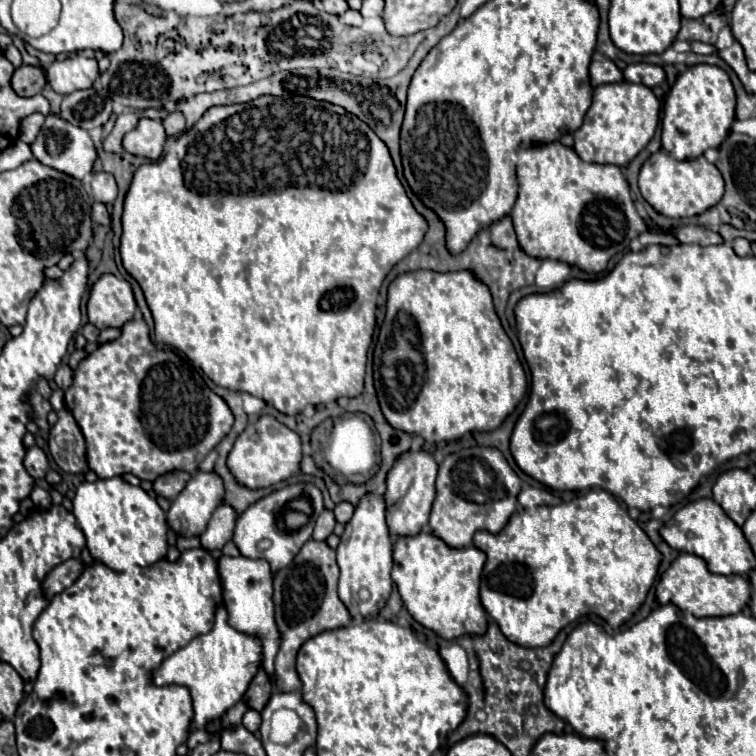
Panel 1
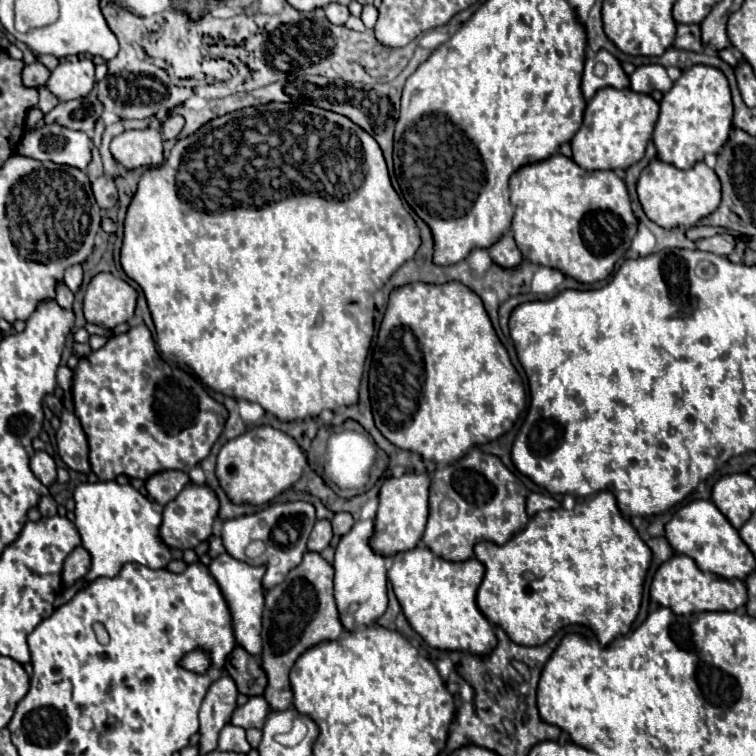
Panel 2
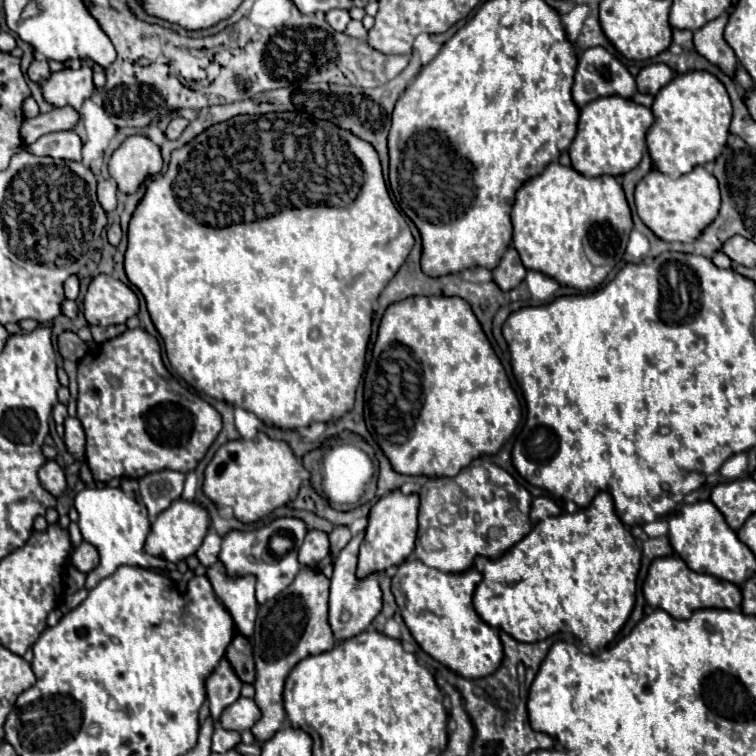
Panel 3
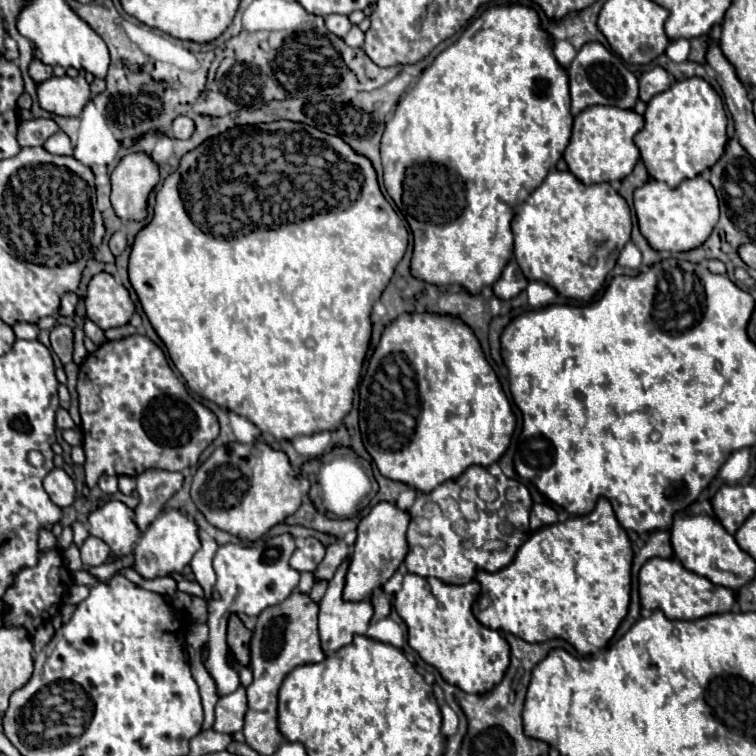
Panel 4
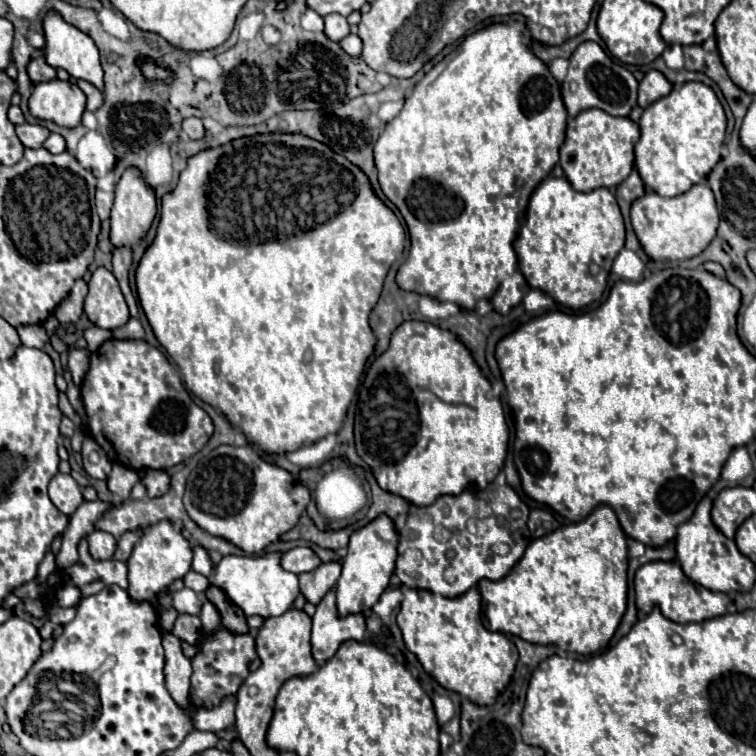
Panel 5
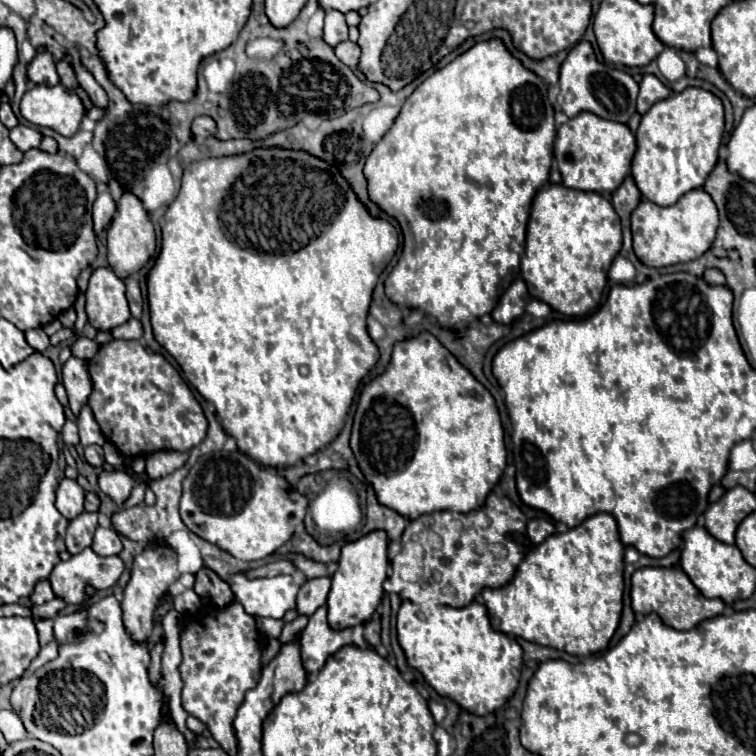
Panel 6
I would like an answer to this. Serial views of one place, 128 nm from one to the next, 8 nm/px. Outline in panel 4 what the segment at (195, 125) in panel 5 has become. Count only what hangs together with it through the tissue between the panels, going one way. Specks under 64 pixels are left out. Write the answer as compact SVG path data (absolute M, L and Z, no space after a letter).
M178 116L174 122L172 122L172 128L170 128L170 136L172 138L180 138L180 140L186 140L190 138L194 132L194 122L186 116Z

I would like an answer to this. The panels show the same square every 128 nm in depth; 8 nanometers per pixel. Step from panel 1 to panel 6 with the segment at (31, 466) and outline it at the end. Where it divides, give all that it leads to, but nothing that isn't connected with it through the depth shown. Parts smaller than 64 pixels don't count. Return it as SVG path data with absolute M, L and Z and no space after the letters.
M64 478L56 490L56 508L68 520L76 518L84 512L84 490L78 486L76 480Z

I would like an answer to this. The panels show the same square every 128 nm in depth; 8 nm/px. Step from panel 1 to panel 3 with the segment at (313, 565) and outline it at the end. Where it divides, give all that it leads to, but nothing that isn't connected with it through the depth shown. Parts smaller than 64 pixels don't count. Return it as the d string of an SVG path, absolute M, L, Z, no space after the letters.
M302 568L292 580L292 584L280 592L280 596L268 600L260 606L256 618L256 632L252 636L254 662L256 662L256 704L262 712L262 718L254 724L252 732L258 742L268 740L274 732L284 726L286 710L284 710L284 680L290 670L306 656L320 654L332 650L336 638L332 636L332 628L328 624L328 586L330 580L316 568Z

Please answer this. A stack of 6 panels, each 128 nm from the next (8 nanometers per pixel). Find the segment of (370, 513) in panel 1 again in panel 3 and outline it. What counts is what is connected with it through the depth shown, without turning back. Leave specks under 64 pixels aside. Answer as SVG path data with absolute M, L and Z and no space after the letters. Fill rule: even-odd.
M358 532L340 550L340 554L334 560L334 574L330 578L330 614L328 614L328 620L330 620L330 626L334 630L336 640L346 640L346 638L352 638L352 636L364 632L382 610L382 590L380 590L380 582L378 582L378 572L372 572L372 574L368 574L364 578L356 576L358 548L360 548L362 540L364 540L364 532ZM344 610L350 612L350 620L348 622L340 620L340 614Z

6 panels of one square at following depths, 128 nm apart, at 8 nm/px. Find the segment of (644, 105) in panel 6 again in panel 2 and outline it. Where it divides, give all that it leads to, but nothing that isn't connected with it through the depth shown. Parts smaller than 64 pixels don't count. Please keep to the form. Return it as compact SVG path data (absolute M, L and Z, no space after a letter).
M648 64L634 70L634 74L630 76L630 88L634 92L646 92L646 94L650 94L652 90L668 92L668 88L672 88L672 80L668 78L664 66Z

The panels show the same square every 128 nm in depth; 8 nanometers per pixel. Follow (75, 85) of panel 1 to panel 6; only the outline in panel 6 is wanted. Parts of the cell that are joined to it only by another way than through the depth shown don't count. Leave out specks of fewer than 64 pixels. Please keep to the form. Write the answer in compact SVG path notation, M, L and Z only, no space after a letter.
M34 86L20 102L22 116L36 126L48 126L62 136L74 136L84 116L84 104L74 90L56 86Z

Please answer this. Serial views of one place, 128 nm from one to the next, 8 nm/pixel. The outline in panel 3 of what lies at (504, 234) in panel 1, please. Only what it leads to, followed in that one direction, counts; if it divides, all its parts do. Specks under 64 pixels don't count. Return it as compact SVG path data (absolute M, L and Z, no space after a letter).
M512 244L508 246L506 254L500 258L496 268L492 268L492 276L494 276L494 282L502 290L512 290L524 280L526 268L522 266L520 256L518 256L518 252L516 252L516 248Z

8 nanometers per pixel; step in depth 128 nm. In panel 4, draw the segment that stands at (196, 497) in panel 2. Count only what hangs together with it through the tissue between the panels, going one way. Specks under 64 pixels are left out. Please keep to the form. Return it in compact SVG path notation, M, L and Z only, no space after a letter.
M176 508L164 510L140 536L136 544L136 554L134 554L134 560L136 560L134 570L140 572L144 578L156 578L156 576L168 576L172 572L182 572L190 564L198 548L200 548L200 538L198 538L196 522Z

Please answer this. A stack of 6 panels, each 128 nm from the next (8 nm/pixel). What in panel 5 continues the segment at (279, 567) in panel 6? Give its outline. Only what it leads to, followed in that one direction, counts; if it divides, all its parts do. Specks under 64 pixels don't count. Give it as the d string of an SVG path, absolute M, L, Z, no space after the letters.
M292 548L282 556L282 568L294 574L302 574L302 572L312 572L314 568L320 566L320 558L316 556L316 552L312 548Z

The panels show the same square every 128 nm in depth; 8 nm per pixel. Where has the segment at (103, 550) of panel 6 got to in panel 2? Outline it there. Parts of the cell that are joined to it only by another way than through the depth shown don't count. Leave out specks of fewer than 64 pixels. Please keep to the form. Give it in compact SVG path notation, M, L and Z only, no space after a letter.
M78 546L64 560L64 568L62 568L62 582L64 582L64 586L70 588L76 582L80 582L88 574L88 568L90 568L90 554L82 546Z

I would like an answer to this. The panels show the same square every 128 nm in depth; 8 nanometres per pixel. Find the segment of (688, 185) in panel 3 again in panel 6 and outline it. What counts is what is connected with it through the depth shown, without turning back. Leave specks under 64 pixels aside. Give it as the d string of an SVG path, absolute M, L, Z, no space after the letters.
M696 188L684 194L672 206L658 206L650 200L642 200L632 212L632 236L634 252L642 264L662 268L670 264L684 264L700 258L716 238L718 230L718 212L712 204L712 196L704 188Z

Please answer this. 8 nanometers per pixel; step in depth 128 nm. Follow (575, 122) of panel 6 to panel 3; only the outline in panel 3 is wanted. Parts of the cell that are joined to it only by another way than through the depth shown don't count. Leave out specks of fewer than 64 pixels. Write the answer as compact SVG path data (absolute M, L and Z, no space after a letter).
M604 96L592 100L580 110L578 134L570 144L572 166L584 176L622 176L636 168L646 150L646 132L654 124L650 108L622 96Z

